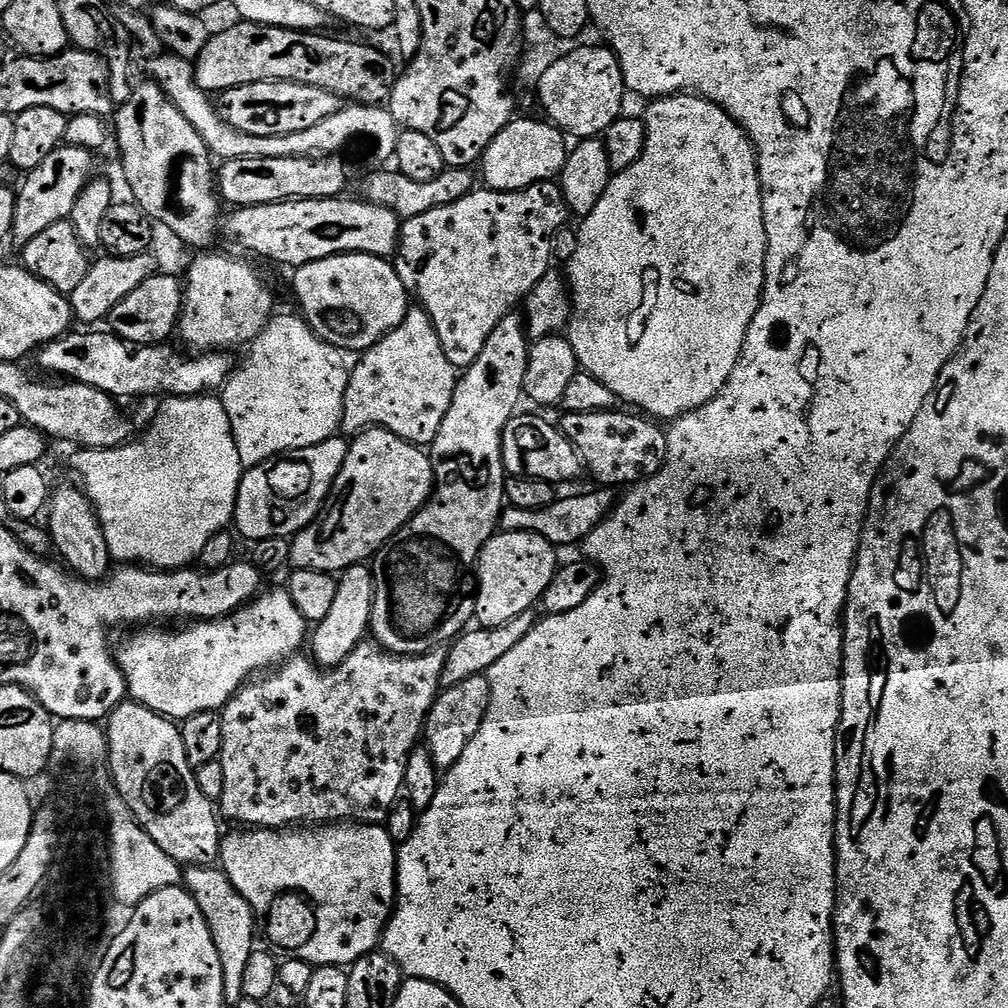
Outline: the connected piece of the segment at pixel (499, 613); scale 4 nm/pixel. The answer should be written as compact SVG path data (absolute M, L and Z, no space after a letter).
M533 532L493 535L480 551L475 623L482 628L497 628L510 622L510 618L518 618L518 614L533 611L554 578L558 567L556 555L558 552L554 545Z

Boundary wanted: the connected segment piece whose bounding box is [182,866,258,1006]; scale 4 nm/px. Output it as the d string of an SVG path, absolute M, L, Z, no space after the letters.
M192 866L183 873L183 887L191 892L198 902L198 910L206 918L206 926L210 926L210 938L214 938L214 947L218 949L218 959L222 961L222 986L224 987L224 1003L228 1006L239 1005L244 999L242 977L250 963L250 954L257 947L258 921L252 913L252 907L238 894L236 887L223 870L216 866Z

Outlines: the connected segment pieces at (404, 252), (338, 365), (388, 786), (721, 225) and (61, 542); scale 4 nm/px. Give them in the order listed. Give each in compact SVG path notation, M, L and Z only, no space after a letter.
M549 182L546 184L535 184L529 188L524 188L520 192L493 192L491 190L473 190L466 198L462 198L458 202L454 202L450 206L438 206L434 210L430 210L426 214L418 214L418 218L410 218L403 221L400 229L400 243L394 253L394 267L405 282L411 281L411 276L416 276L416 292L414 288L414 296L418 299L419 307L428 313L428 317L432 319L434 330L438 334L438 338L442 342L442 350L446 354L446 358L458 370L469 368L474 362L474 358L478 358L478 354L482 354L482 346L486 346L486 338L490 338L490 334L494 334L494 326L498 326L498 322L502 322L504 316L509 315L513 311L512 308L516 303L527 298L542 277L553 267L554 257L552 255L552 240L556 236L559 228L565 227L566 205L564 195L560 192L559 183Z
M273 315L268 325L251 341L247 349L248 357L233 367L219 393L230 418L234 442L238 446L238 458L245 469L299 448L318 446L318 442L326 442L326 438L337 435L342 428L344 399L350 375L349 365L344 365L345 353L316 335L303 315L295 315Z
M365 642L359 644L350 654L350 658L346 658L346 662L342 662L336 668L325 670L313 663L307 655L297 654L291 660L285 660L275 670L245 684L219 713L222 722L222 750L219 761L222 774L226 777L226 782L222 786L222 798L218 801L223 819L233 820L236 823L233 825L247 826L252 830L257 828L284 830L289 826L327 826L337 822L384 824L388 816L387 808L399 796L401 799L404 792L406 762L418 746L424 724L428 721L428 712L442 691L440 683L447 658L448 653L444 650L427 652L421 656L393 656L391 652L385 652L379 644Z
M699 94L665 96L653 99L649 104L652 105L646 115L648 145L644 153L638 162L634 162L634 166L613 175L598 206L594 206L594 210L590 210L590 214L579 221L576 234L578 250L574 250L574 258L566 264L566 283L571 295L571 320L566 327L566 335L570 346L574 346L580 368L614 390L619 401L633 404L628 406L657 421L671 422L687 412L706 406L706 402L713 400L723 390L730 374L734 374L734 366L744 349L748 327L764 295L764 260L768 256L768 235L764 229L764 194L760 187L756 149L739 123L719 103Z
M75 487L60 488L57 492L55 489L51 493L50 503L46 508L46 517L48 516L46 531L52 535L53 549L57 553L60 551L61 558L65 560L63 563L79 579L85 582L103 580L105 576L109 575L114 564L110 550L106 546L106 534L100 525L96 507L88 501L83 487Z

